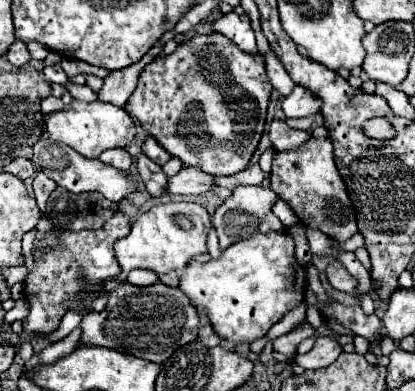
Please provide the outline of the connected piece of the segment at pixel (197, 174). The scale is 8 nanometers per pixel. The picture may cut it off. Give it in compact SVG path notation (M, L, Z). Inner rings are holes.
M182 168L176 176L168 178L166 194L204 194L214 184L212 176L198 168Z

